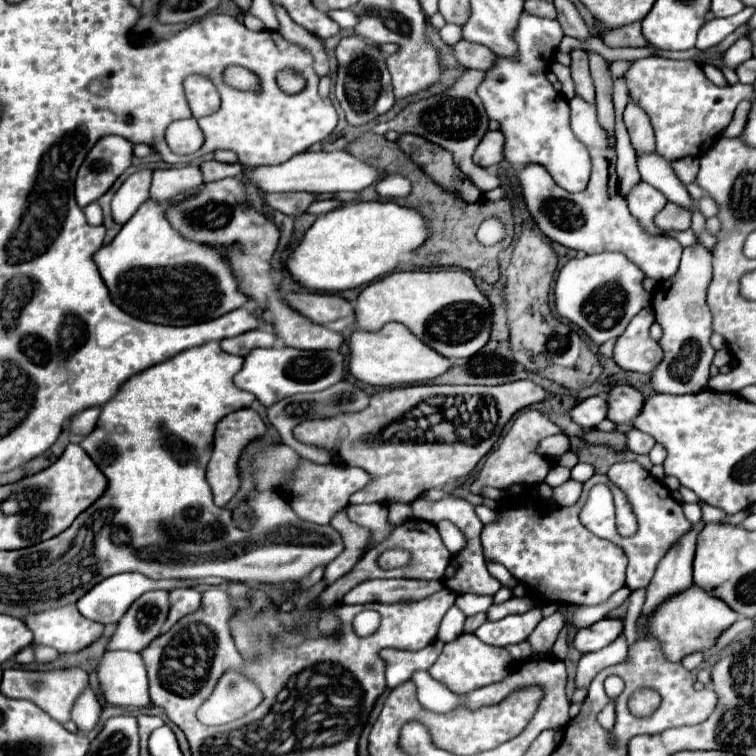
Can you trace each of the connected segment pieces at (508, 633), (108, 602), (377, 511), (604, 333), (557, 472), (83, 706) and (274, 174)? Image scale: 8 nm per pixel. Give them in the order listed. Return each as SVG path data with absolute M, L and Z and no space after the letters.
M532 608L526 614L514 614L514 616L506 616L498 622L486 622L482 624L474 634L490 644L490 646L508 646L508 644L518 644L524 642L532 630L536 628L536 624L542 620L542 612L540 608Z
M126 572L126 574L116 574L110 576L108 580L102 580L100 584L96 584L90 592L86 592L80 600L78 600L78 610L82 616L86 616L88 620L100 622L100 624L118 624L120 618L126 614L126 610L132 606L132 602L142 596L148 590L160 590L164 588L166 591L171 591L176 588L192 588L196 584L204 584L204 580L160 580L154 582L138 572Z
M350 504L348 514L350 514L348 518L352 518L356 524L372 528L372 532L376 532L376 540L372 540L368 548L374 548L392 530L392 526L388 524L388 508L382 504L358 504L358 506Z
M600 252L570 260L558 274L554 296L556 312L578 324L596 344L624 334L628 322L650 304L650 294L642 288L644 272L622 252Z
M554 465L545 478L545 483L551 487L557 487L570 479L570 469Z
M88 688L88 692L84 692L84 696L80 696L80 700L76 700L76 708L72 710L72 722L78 726L78 730L82 734L90 732L98 718L100 718L100 704L94 696L94 692Z
M300 152L292 160L278 166L248 168L244 176L264 192L320 192L332 194L342 190L360 192L380 180L380 170L368 162L358 160L350 152Z

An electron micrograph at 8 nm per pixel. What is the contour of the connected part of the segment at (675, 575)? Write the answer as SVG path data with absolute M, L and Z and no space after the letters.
M704 522L692 526L692 532L688 536L682 536L676 546L670 548L668 556L660 560L658 570L652 578L652 582L646 588L646 602L644 608L636 620L636 628L640 638L648 638L648 618L660 604L670 600L672 596L684 592L692 584L692 548L696 544L696 536L704 528Z

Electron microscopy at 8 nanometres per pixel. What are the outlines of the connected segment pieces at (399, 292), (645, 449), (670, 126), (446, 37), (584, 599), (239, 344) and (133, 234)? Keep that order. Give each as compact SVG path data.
M464 270L394 272L368 284L356 304L356 324L378 332L388 322L402 322L412 334L448 358L474 356L490 340L492 304Z
M630 430L630 432L626 432L626 436L628 436L628 450L634 454L648 454L652 450L652 446L656 444L652 440L652 436L648 436L640 430Z
M658 56L636 60L626 72L626 82L630 96L648 112L656 132L656 152L666 156L666 160L702 156L730 124L738 102L754 98L752 86L734 84L720 88L712 84L692 60L666 60Z
M446 24L446 26L440 30L440 36L442 36L442 40L444 40L446 44L456 44L456 42L462 38L462 30L460 30L460 26L456 26L456 24Z
M594 474L583 484L581 496L570 508L560 508L556 512L542 510L536 502L522 502L518 506L506 506L500 512L500 520L488 524L482 532L482 548L488 560L496 560L508 568L508 572L528 588L536 590L542 600L556 604L576 604L576 606L594 606L606 602L616 590L624 586L624 574L628 558L620 546L610 540L602 540L586 530L580 520L580 508L588 498L594 484L606 484L614 494L616 504L616 526L618 534L636 532L636 516L628 508L626 496L616 488L608 476Z
M252 330L246 334L240 334L238 338L228 338L222 340L222 350L228 354L240 354L246 356L250 350L254 348L268 348L268 346L276 346L278 338L272 330Z
M202 186L192 188L168 202L146 200L124 224L118 236L94 256L112 300L128 314L154 324L188 326L214 320L250 302L250 298L240 292L240 284L222 246L186 240L166 220L170 204L192 198L200 190Z

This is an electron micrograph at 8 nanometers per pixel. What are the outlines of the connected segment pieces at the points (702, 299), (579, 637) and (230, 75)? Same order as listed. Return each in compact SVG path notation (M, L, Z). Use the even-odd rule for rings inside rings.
M696 244L696 248L684 250L678 272L672 278L656 284L656 290L652 294L652 310L656 322L664 330L664 336L660 340L660 346L664 348L664 360L650 374L656 392L674 396L682 396L688 392L698 394L708 384L708 368L716 354L716 350L710 344L712 314L706 304L706 290L710 280L712 254L702 244Z
M604 618L590 628L578 630L574 638L574 646L586 654L586 652L596 652L608 644L612 644L618 636L624 632L624 620L622 618Z
M228 68L224 72L224 78L230 86L234 88L244 88L244 90L256 90L258 80L256 76L252 76L252 72L246 72L246 68Z

